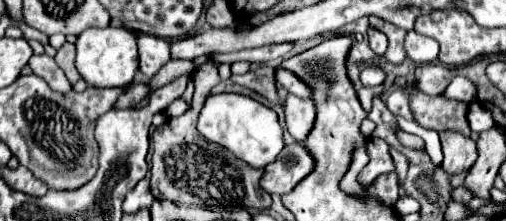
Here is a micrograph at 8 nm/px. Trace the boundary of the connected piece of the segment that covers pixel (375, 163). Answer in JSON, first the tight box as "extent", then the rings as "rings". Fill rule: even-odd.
{"extent":[359,138,395,184],"rings":[[[371,138],[371,144],[367,144],[367,154],[369,154],[369,164],[359,174],[361,184],[371,184],[377,176],[395,170],[393,158],[389,154],[389,144],[385,140]]]}

